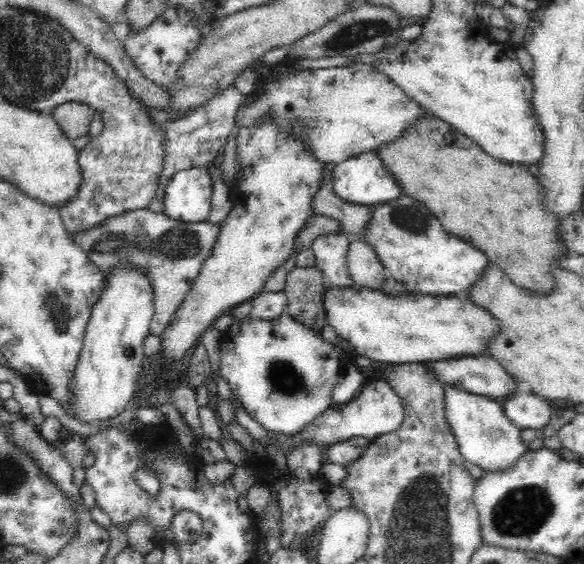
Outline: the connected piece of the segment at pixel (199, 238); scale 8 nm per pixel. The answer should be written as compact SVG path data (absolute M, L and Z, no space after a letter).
M145 208L106 219L88 231L70 234L70 238L86 252L89 261L97 265L105 275L105 280L108 269L120 260L128 260L137 265L137 268L150 273L149 279L153 281L154 290L154 315L149 333L160 336L198 278L202 262L211 255L220 226L221 223L212 225L208 221L187 226L183 222L170 219L164 213L152 213Z

